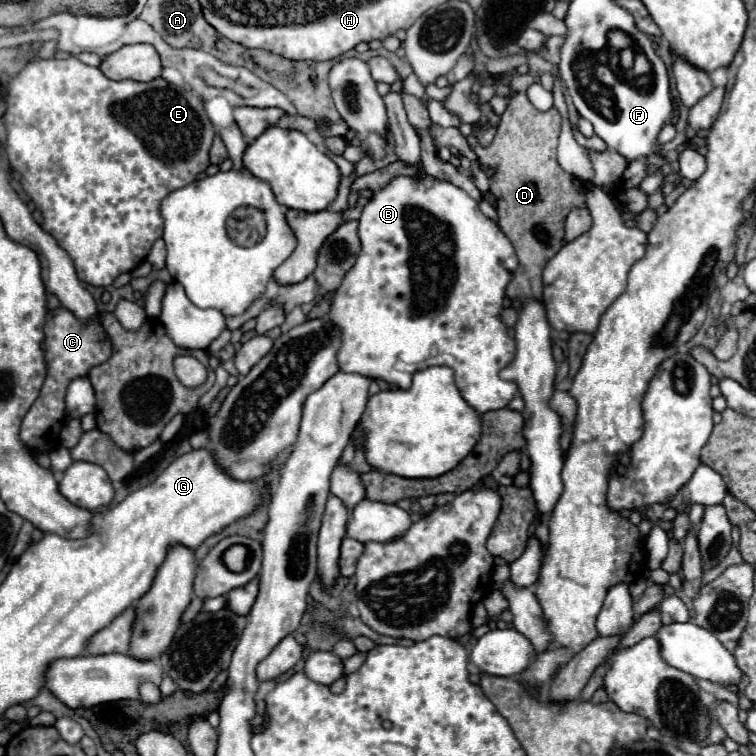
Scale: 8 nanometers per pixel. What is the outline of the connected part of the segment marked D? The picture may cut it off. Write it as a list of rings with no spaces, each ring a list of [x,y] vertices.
[[[519,92],[513,94],[501,122],[497,126],[497,136],[489,146],[479,146],[477,138],[473,134],[467,136],[471,140],[471,148],[477,152],[481,162],[485,166],[497,168],[495,176],[491,176],[491,194],[497,198],[497,214],[499,214],[499,228],[505,232],[505,236],[511,240],[515,246],[515,252],[519,256],[519,268],[513,274],[513,280],[507,286],[507,296],[509,298],[519,298],[519,300],[529,300],[537,298],[541,300],[543,296],[543,284],[541,284],[541,272],[547,260],[551,260],[559,248],[563,246],[563,224],[565,216],[569,214],[571,208],[575,206],[585,206],[585,196],[579,190],[579,186],[573,182],[573,178],[559,166],[555,148],[557,148],[557,138],[561,130],[561,116],[557,108],[551,108],[547,112],[539,112],[527,98],[527,94]]]

